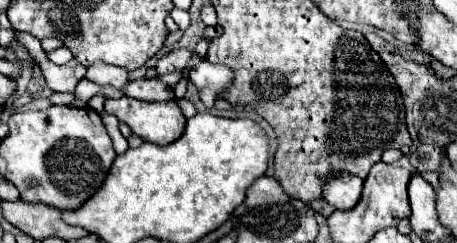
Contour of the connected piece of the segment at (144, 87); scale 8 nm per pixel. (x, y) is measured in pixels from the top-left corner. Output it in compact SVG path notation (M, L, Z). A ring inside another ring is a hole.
M175 71L169 75L157 75L153 79L135 79L127 83L123 93L141 101L169 101L169 99L175 99L173 89L181 77L183 73Z

